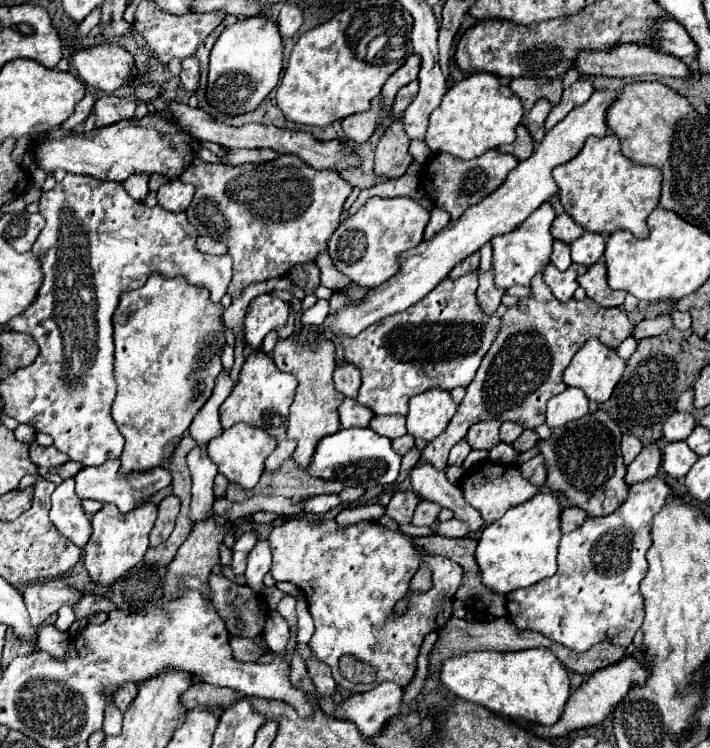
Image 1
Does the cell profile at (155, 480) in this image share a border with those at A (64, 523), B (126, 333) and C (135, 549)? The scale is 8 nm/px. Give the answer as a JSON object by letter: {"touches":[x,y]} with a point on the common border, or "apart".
{"A":{"touches":[75,490]},"B":{"touches":[135,472]},"C":{"touches":[117,507]}}

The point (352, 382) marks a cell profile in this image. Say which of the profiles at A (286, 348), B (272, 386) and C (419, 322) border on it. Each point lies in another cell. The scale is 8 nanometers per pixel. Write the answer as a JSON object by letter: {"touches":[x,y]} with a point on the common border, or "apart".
{"A":{"touches":[334,385]},"B":"apart","C":{"touches":[360,376]}}

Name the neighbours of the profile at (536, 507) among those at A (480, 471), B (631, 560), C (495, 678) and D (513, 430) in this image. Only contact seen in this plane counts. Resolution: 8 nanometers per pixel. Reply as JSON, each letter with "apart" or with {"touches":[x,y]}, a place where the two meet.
{"A":{"touches":[511,507]},"B":{"touches":[543,578]},"C":"apart","D":"apart"}

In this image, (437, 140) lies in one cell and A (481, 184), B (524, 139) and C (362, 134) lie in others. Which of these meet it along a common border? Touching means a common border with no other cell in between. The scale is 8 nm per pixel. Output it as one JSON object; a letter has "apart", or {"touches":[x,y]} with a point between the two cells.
{"A":{"touches":[449,154]},"B":{"touches":[515,133]},"C":"apart"}

